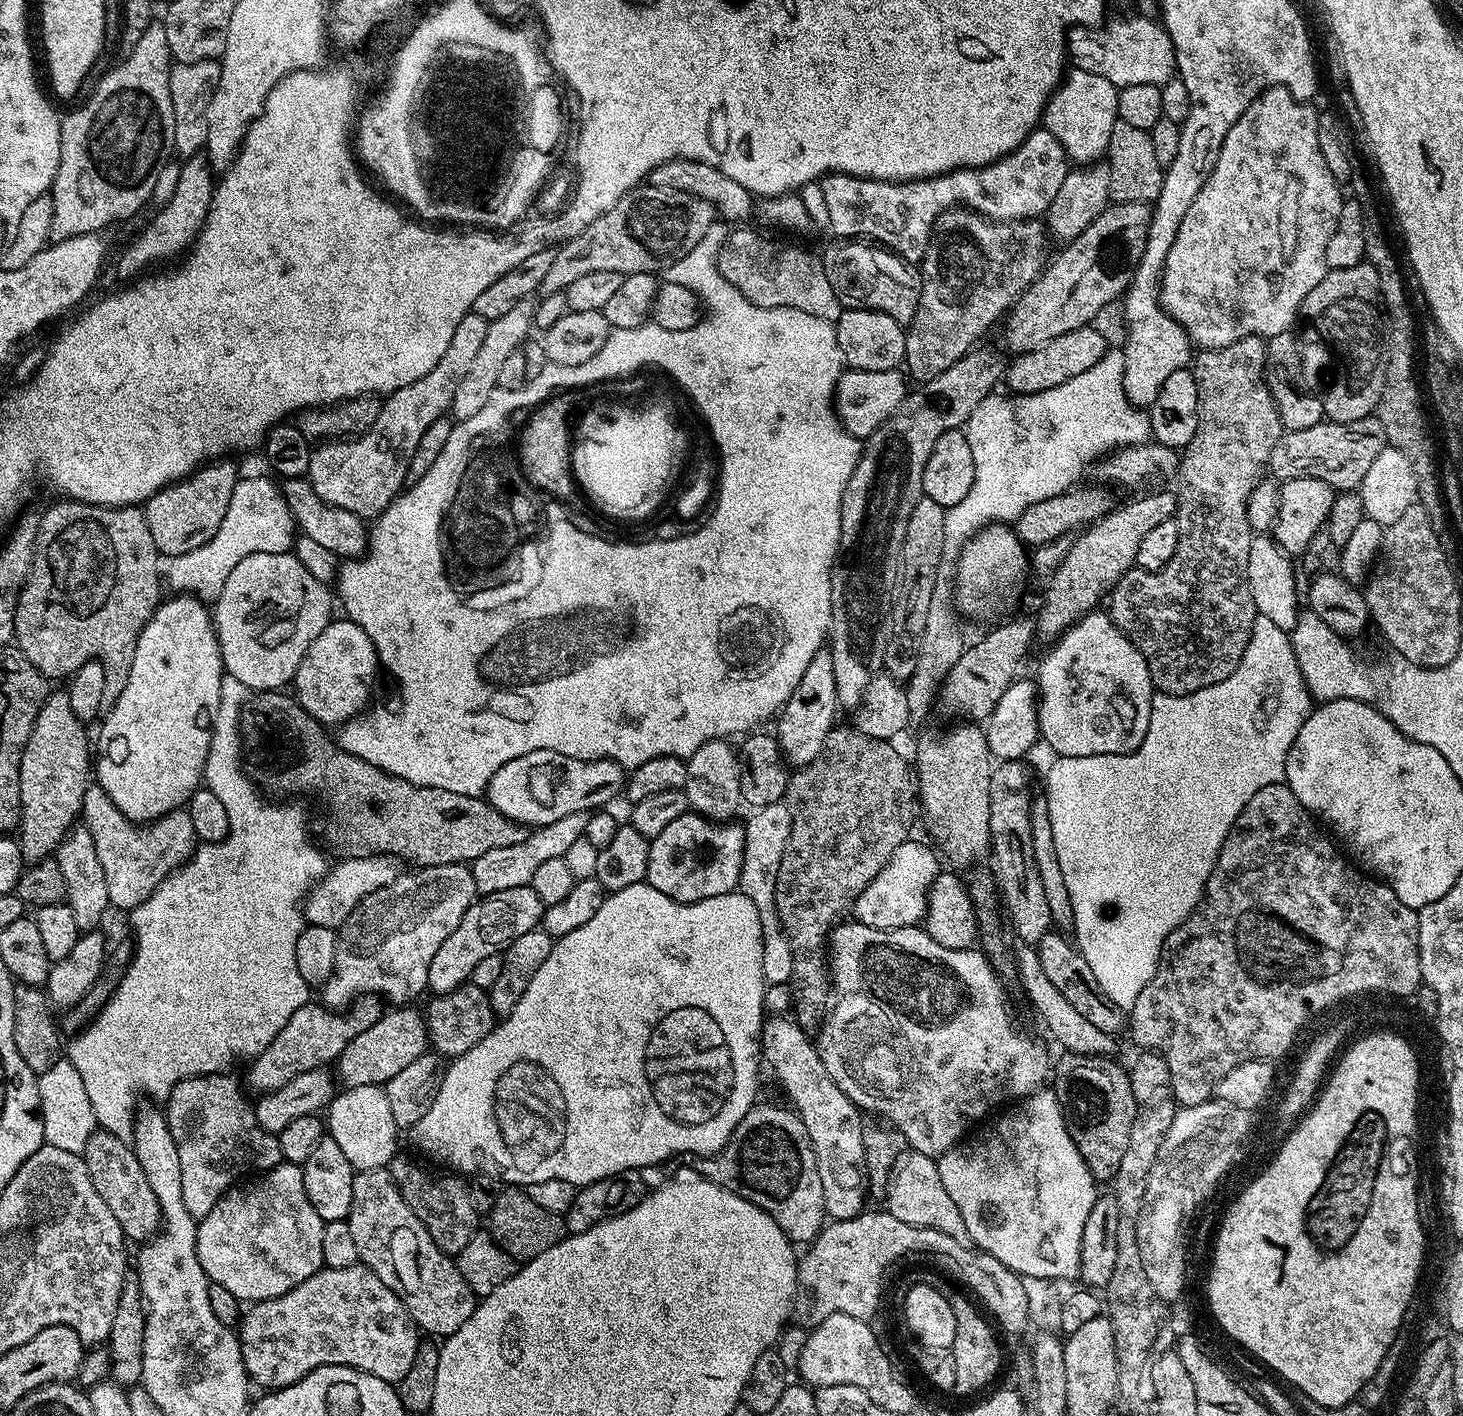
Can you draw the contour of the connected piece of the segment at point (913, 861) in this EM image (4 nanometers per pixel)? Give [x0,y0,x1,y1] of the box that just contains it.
[850,838,942,930]

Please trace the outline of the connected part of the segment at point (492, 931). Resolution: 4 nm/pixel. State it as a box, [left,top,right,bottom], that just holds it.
[427,884,545,996]

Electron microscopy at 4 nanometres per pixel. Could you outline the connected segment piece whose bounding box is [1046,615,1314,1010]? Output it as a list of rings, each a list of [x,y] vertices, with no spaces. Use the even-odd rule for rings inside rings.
[[[1257,615],[1250,642],[1246,642],[1246,650],[1242,654],[1242,662],[1238,662],[1230,678],[1222,678],[1222,682],[1214,682],[1214,686],[1206,686],[1185,696],[1171,696],[1165,692],[1153,695],[1150,726],[1146,730],[1146,738],[1142,738],[1142,746],[1138,746],[1136,752],[1061,756],[1053,759],[1053,764],[1048,768],[1046,795],[1050,810],[1050,830],[1054,830],[1054,850],[1058,850],[1058,866],[1062,866],[1062,878],[1066,878],[1066,890],[1070,890],[1070,906],[1074,906],[1074,943],[1086,962],[1090,962],[1095,987],[1117,1008],[1130,1010],[1134,1002],[1138,1002],[1142,986],[1154,978],[1156,963],[1160,961],[1160,951],[1166,938],[1196,909],[1196,903],[1204,893],[1204,883],[1210,878],[1222,850],[1222,842],[1226,842],[1238,814],[1242,814],[1242,806],[1246,806],[1246,802],[1250,802],[1250,798],[1254,798],[1262,786],[1285,783],[1286,758],[1290,754],[1290,746],[1294,746],[1294,738],[1298,738],[1298,730],[1302,730],[1302,722],[1306,722],[1313,707],[1314,701],[1300,673],[1298,658],[1294,658],[1291,635],[1282,626],[1270,622],[1270,618]]]

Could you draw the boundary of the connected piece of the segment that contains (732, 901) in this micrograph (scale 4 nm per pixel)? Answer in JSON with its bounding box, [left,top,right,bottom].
[410,886,766,1186]

